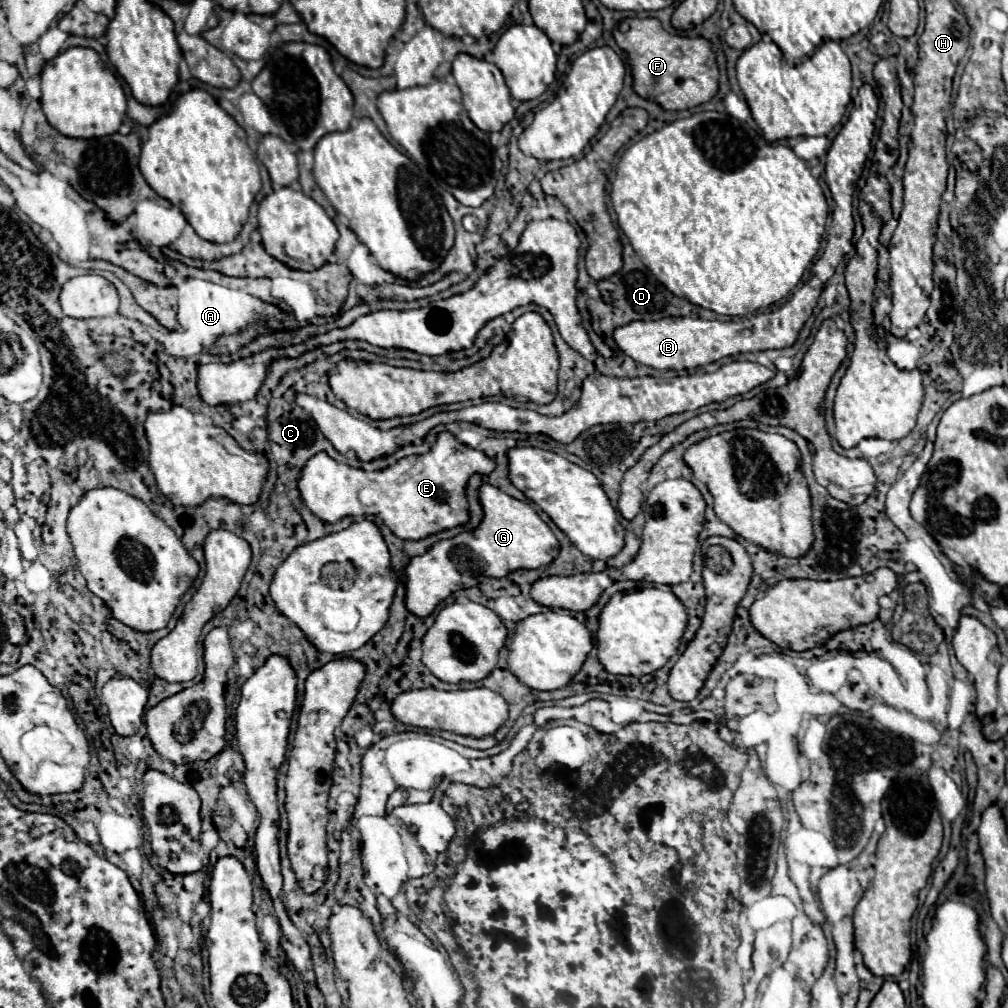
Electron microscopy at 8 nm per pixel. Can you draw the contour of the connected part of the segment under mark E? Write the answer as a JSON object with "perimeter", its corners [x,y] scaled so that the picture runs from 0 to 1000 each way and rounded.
{"perimeter":[[[438,429],[425,450],[403,452],[375,468],[337,460],[317,448],[304,458],[296,484],[304,502],[321,518],[335,518],[341,512],[377,512],[395,534],[419,536],[462,520],[466,516],[462,480],[466,472],[486,470],[490,464],[490,456],[480,448],[454,438],[446,429]]]}

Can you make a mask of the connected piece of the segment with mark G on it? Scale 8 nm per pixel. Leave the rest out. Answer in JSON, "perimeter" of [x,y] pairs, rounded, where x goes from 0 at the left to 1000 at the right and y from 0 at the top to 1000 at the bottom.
{"perimeter":[[[480,480],[476,484],[476,498],[480,504],[480,516],[470,528],[454,530],[446,536],[437,536],[423,550],[413,552],[403,562],[403,603],[413,611],[427,611],[437,597],[458,583],[474,579],[474,558],[476,575],[498,573],[516,563],[544,562],[556,548],[556,538],[534,508],[524,500],[516,498],[496,484]]]}

